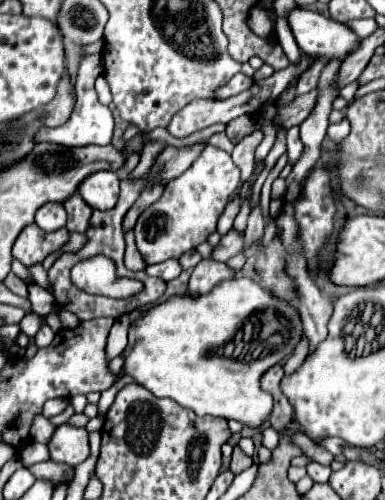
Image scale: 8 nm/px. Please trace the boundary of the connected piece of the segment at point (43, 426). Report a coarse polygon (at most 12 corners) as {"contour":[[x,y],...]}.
{"contour":[[43,414],[35,416],[31,438],[49,444],[55,426]]}

